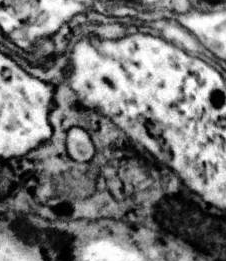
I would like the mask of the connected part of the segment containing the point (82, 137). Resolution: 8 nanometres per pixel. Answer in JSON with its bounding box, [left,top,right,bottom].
[67,128,95,162]

